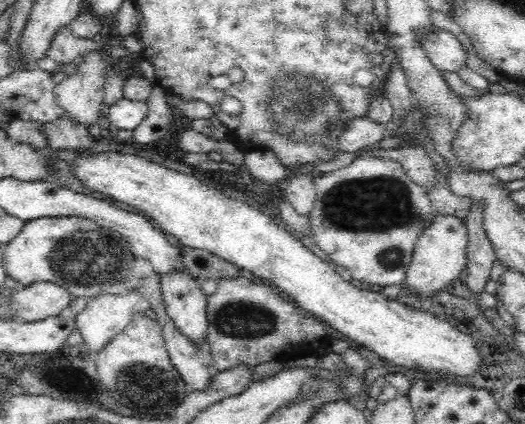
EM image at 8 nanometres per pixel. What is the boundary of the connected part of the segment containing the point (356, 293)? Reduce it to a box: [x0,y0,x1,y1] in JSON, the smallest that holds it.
[70,152,487,377]

